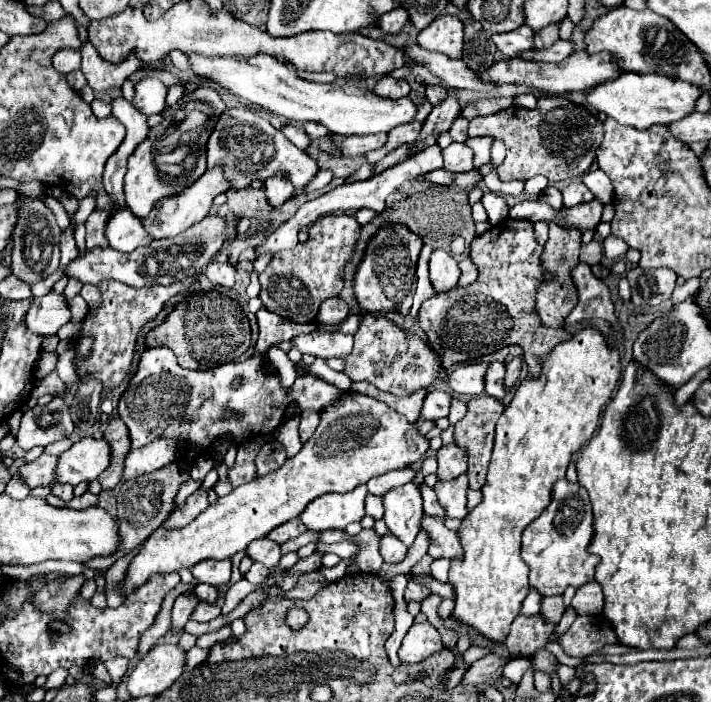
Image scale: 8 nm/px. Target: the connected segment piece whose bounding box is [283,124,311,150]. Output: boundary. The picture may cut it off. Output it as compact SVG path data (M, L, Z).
M293 124L283 126L283 134L285 134L297 148L301 148L301 150L307 150L307 148L311 146L311 140L309 140L309 136L305 134L305 130L299 130L299 128L293 126Z

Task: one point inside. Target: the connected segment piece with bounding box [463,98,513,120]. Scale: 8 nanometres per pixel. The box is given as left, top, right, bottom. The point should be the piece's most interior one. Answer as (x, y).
(483, 107)

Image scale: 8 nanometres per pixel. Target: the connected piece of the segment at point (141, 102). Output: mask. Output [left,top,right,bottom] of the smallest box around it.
[131,78,167,116]

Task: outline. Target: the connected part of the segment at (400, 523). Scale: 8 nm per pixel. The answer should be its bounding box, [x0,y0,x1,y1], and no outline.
[383,482,423,546]

